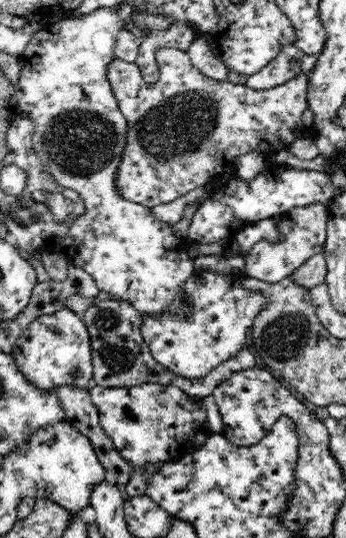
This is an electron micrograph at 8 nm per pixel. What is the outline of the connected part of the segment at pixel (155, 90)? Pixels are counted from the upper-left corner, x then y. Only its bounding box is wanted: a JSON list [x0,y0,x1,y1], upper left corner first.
[107,48,309,209]

